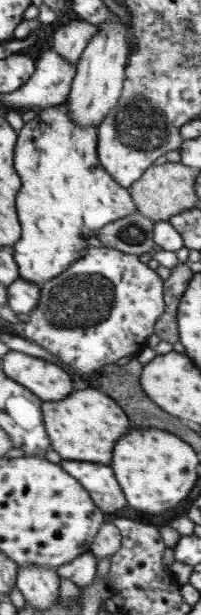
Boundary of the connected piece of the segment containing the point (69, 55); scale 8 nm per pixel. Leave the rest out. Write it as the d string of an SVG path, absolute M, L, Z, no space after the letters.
M71 20L54 32L50 51L54 51L64 61L68 61L74 66L81 57L84 46L96 33L96 30L97 26L90 25L87 21Z

